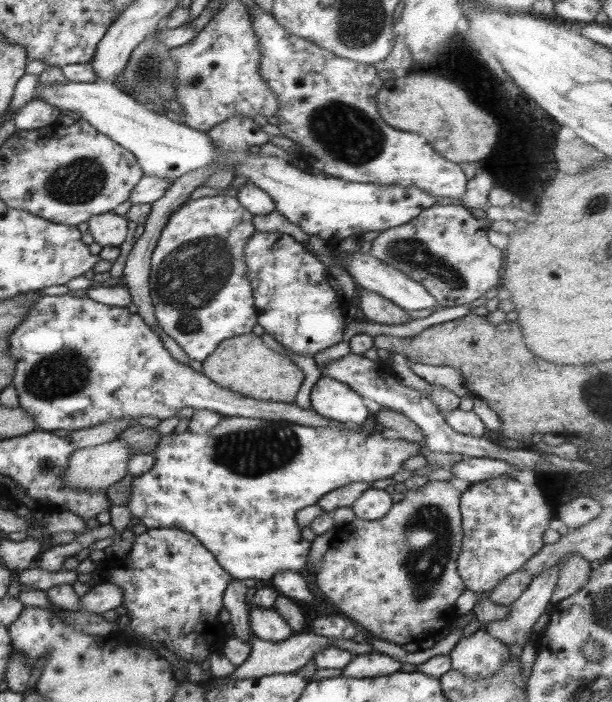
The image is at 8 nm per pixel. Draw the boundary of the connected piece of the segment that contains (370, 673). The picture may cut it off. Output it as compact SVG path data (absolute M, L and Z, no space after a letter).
M373 651L367 654L354 654L342 668L341 675L347 678L383 677L399 671L399 668L400 663L395 658Z

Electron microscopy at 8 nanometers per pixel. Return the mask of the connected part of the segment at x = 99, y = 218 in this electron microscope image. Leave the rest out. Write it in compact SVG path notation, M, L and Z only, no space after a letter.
M113 211L93 215L87 220L87 231L100 247L119 247L127 234L127 220Z

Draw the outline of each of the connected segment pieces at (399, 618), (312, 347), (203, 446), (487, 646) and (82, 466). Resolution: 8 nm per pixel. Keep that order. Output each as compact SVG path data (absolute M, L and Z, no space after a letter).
M427 481L420 489L404 491L405 497L391 505L385 516L378 518L376 521L366 521L359 518L354 518L352 522L343 524L333 530L330 535L330 543L327 550L320 558L320 565L315 574L317 588L338 608L339 614L347 619L355 620L358 628L363 628L363 631L370 633L376 639L385 640L385 642L393 642L403 646L414 642L419 644L425 638L435 637L441 630L450 626L458 617L455 612L455 599L466 588L462 583L461 577L456 571L456 558L461 548L461 523L459 512L459 492L449 481Z
M253 232L243 249L243 264L246 265L245 278L251 286L256 323L285 351L295 356L313 357L317 352L342 341L341 334L346 328L346 300L337 296L329 286L323 263L304 250L303 246L291 236L281 233Z
M241 417L221 418L217 426L214 426L206 434L191 434L186 429L179 435L175 435L173 431L163 435L151 452L154 456L153 468L145 474L133 477L130 483L130 499L125 507L131 512L133 522L143 523L147 529L173 527L195 536L231 579L242 581L245 578L255 578L260 583L263 580L269 580L280 570L291 570L303 576L311 543L301 538L300 529L294 524L295 512L304 506L311 506L323 494L328 494L350 482L372 483L374 480L381 480L381 478L391 476L402 469L401 462L404 462L409 456L414 456L418 453L417 450L420 446L417 442L407 442L386 431L382 434L381 432L364 428L362 425L356 428L329 428L328 426L299 426L297 423L285 422L283 420Z
M483 628L460 637L448 655L453 670L476 681L491 676L513 656Z
M119 439L75 449L69 457L61 486L85 492L106 490L127 474L132 455L126 442Z

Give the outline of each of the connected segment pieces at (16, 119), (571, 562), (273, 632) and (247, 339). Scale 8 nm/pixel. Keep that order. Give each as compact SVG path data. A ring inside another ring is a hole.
M32 98L14 113L12 119L16 130L37 130L57 123L59 111L42 100Z
M577 553L562 560L562 566L558 570L559 574L549 603L554 605L562 598L567 598L570 594L581 590L590 577L591 570L589 562L583 560Z
M255 603L248 606L248 623L250 632L257 638L269 642L281 642L294 632L289 628L285 620L273 609L259 608Z
M252 332L226 338L202 363L200 371L221 388L260 401L293 403L304 374L286 357L263 345L260 336Z

